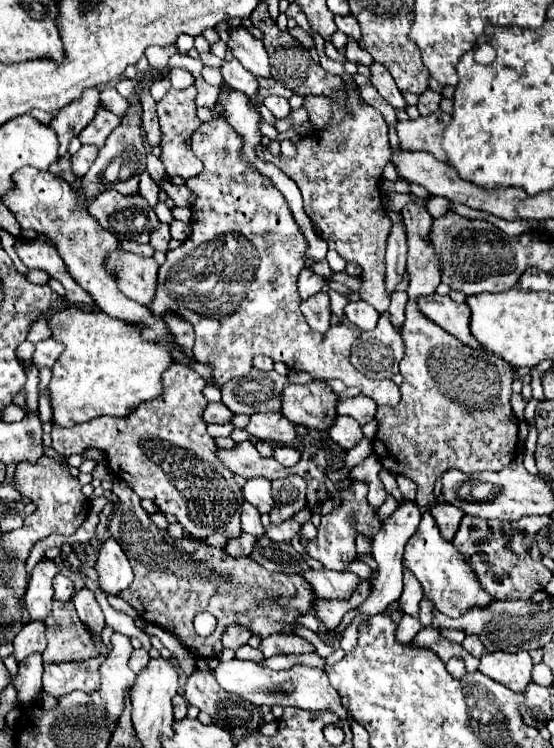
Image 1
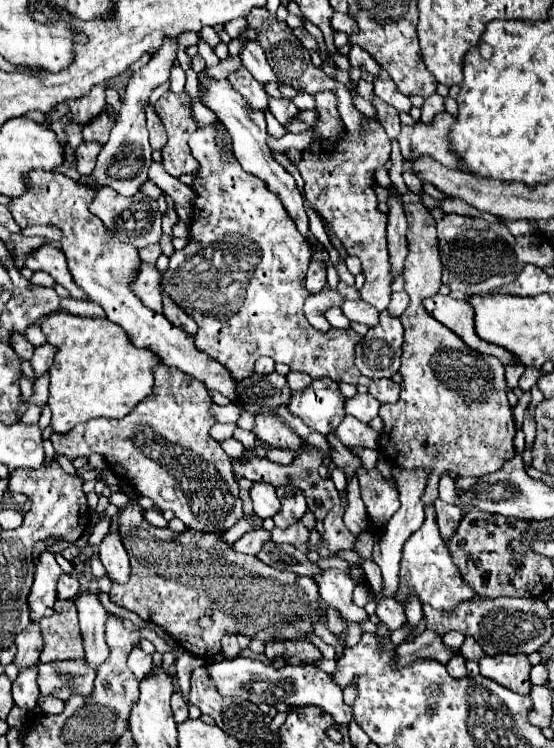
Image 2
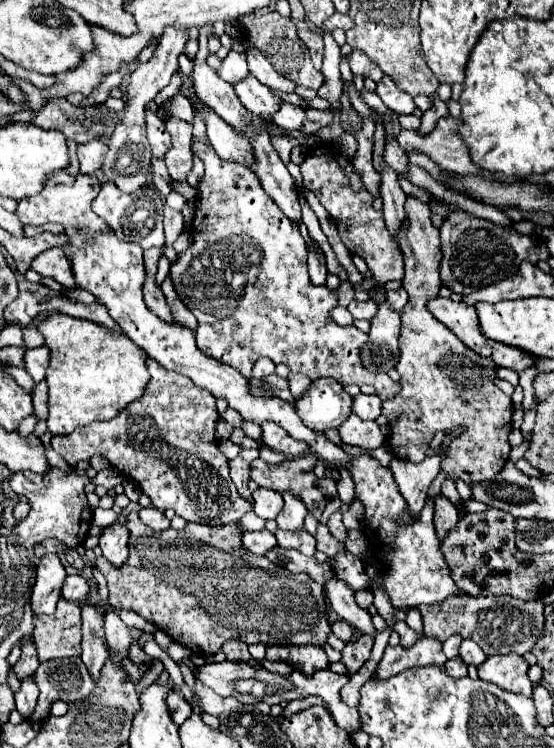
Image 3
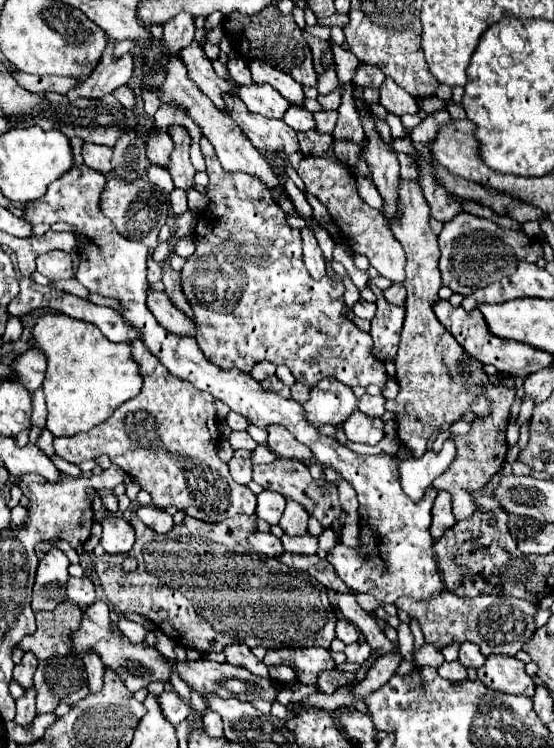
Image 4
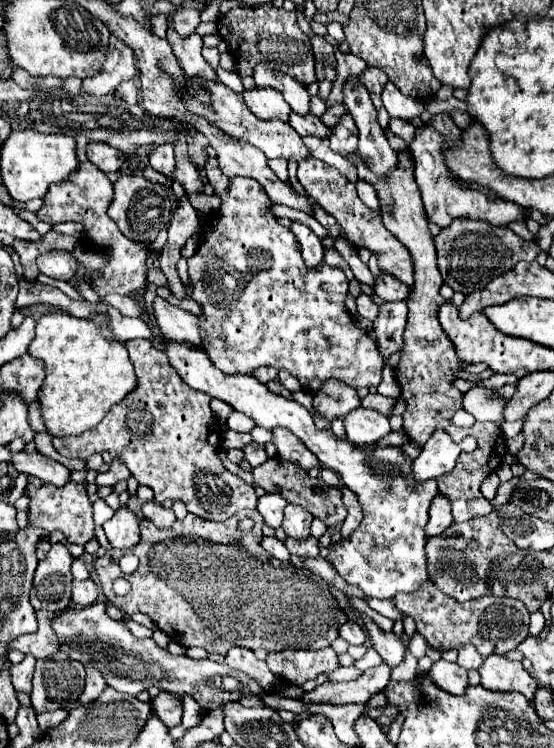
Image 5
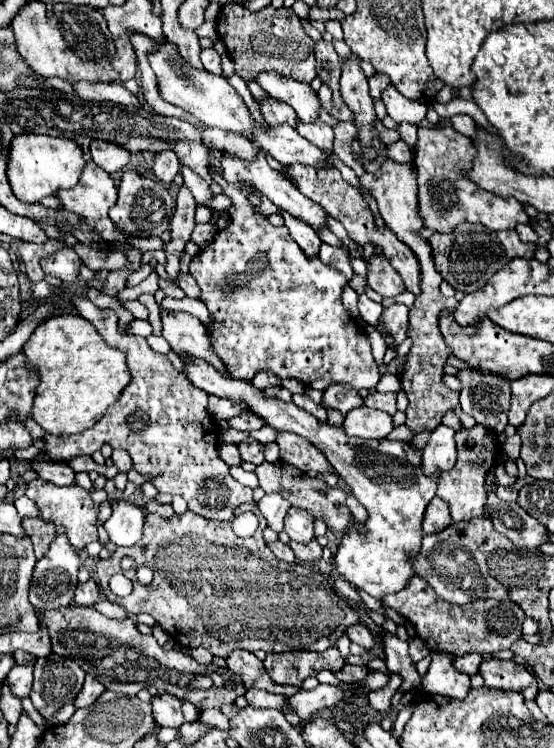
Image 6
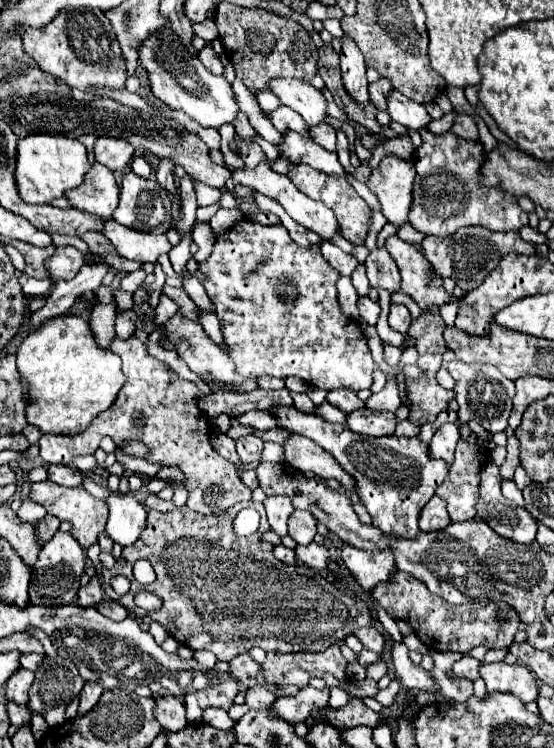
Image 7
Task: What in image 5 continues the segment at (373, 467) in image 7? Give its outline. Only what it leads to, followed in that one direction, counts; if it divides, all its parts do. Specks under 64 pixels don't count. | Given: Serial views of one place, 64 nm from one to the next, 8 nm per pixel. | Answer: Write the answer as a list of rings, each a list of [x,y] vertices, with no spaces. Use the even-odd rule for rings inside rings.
[[[166,342],[166,356],[190,388],[228,402],[234,410],[250,416],[262,428],[286,428],[294,432],[308,448],[312,448],[312,452],[316,452],[318,460],[326,468],[340,474],[344,486],[358,496],[364,510],[364,520],[350,534],[350,540],[342,538],[328,554],[328,562],[348,584],[360,586],[370,598],[384,600],[398,592],[418,590],[428,582],[424,554],[428,536],[424,526],[428,520],[428,506],[438,494],[438,488],[436,480],[412,484],[412,458],[406,456],[400,446],[358,446],[348,438],[336,438],[332,430],[318,430],[310,412],[298,402],[268,392],[268,388],[254,376],[230,376],[220,372],[202,350],[196,350],[184,342]]]

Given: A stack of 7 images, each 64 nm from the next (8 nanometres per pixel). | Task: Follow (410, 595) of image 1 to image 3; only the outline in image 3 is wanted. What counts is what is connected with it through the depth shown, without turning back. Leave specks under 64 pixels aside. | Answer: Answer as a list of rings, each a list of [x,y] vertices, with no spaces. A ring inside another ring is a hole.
[[[416,608],[408,610],[406,624],[408,624],[408,626],[410,626],[418,636],[422,636],[422,618],[420,618],[420,612],[416,612]]]

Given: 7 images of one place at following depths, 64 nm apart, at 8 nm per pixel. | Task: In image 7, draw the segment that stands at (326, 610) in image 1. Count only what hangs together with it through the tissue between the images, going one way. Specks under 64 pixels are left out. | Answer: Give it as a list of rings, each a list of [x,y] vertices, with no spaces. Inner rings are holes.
[[[374,626],[372,628],[360,628],[358,632],[354,632],[354,636],[360,638],[360,642],[364,644],[366,650],[372,650],[376,654],[384,652],[386,640],[384,640],[384,634],[378,628],[374,628]]]

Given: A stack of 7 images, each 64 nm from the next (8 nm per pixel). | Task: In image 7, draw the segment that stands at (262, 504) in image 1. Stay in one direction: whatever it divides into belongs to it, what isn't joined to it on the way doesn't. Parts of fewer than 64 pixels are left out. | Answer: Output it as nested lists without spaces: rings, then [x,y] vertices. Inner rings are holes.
[[[272,496],[272,498],[264,500],[264,508],[266,508],[272,530],[278,536],[286,536],[288,534],[288,516],[292,516],[292,512],[294,512],[292,502],[286,496]]]

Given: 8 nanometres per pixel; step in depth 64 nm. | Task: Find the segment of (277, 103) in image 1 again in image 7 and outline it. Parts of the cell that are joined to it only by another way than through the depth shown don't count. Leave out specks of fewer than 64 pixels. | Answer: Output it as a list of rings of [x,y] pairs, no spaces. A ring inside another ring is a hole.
[[[322,122],[322,124],[318,124],[318,126],[312,126],[312,128],[310,128],[310,134],[312,134],[312,140],[314,140],[316,144],[320,144],[322,148],[326,148],[326,150],[330,150],[330,152],[336,150],[336,130],[334,130],[330,124]]]

